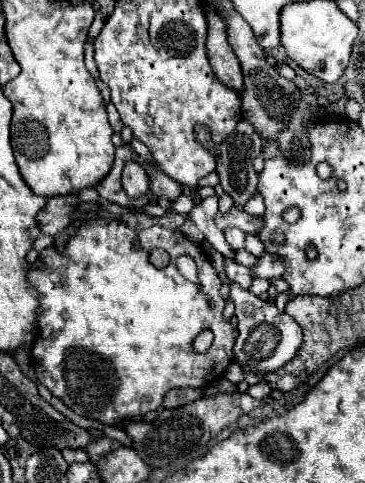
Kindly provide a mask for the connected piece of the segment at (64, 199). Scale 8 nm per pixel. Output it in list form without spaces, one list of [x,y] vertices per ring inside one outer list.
[[[54,196],[50,198],[44,208],[40,210],[40,216],[36,216],[36,222],[40,224],[42,234],[56,236],[64,232],[70,224],[70,216],[76,206],[76,196]]]

